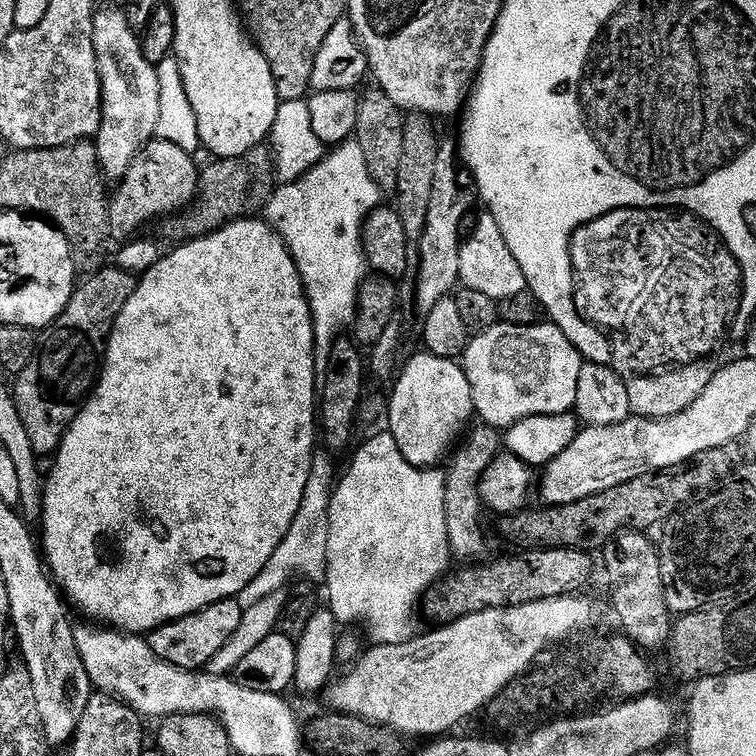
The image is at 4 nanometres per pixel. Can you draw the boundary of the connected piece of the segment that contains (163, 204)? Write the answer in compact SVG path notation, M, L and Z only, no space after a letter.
M174 143L156 145L154 150L141 151L125 172L118 196L123 208L124 224L127 229L140 226L161 216L171 215L179 204L193 199L198 188L198 166L196 168L191 153Z

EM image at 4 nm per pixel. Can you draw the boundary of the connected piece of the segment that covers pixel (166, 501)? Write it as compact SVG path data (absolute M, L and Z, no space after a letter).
M259 218L259 220L252 220L252 221L250 221L250 222L246 222L246 221L247 221L247 220L236 220L236 221L233 221L233 222L229 222L229 223L227 223L227 224L225 224L225 225L223 225L223 226L221 226L221 227L219 227L219 228L218 228L218 229L216 229L216 231L214 231L214 232L209 232L209 234L208 234L208 235L206 235L206 236L197 236L197 238L196 238L196 239L189 239L189 240L188 240L188 241L187 241L187 242L185 242L185 243L181 243L181 244L180 244L180 245L179 245L179 246L176 246L176 247L173 247L173 248L172 248L172 250L173 250L173 252L172 252L172 253L170 253L170 254L169 254L169 256L168 256L168 253L167 253L167 254L164 254L164 255L161 255L161 257L160 257L160 260L159 260L159 261L157 261L157 263L156 263L156 264L155 264L155 265L153 265L153 267L152 267L152 268L151 268L151 269L149 269L149 271L148 271L148 272L146 272L146 273L144 273L144 275L141 275L141 276L140 276L140 277L139 277L139 280L138 280L138 283L137 283L137 284L136 284L136 285L135 285L135 287L133 287L133 290L132 290L132 293L131 293L131 294L130 294L130 298L129 298L129 299L128 299L128 301L127 301L127 302L126 302L126 306L122 306L122 310L121 310L121 311L120 311L120 313L119 313L119 314L118 314L118 318L117 318L117 319L116 319L116 321L115 321L115 322L114 322L114 326L113 326L113 327L112 327L112 335L111 335L111 336L109 336L109 337L108 337L108 347L107 347L107 349L106 349L106 351L105 351L105 353L104 353L104 355L103 355L103 357L102 357L102 371L101 371L101 372L100 372L100 373L99 373L99 376L98 376L98 383L97 383L97 384L96 384L96 385L95 385L95 388L94 388L94 391L93 391L93 392L92 392L92 393L91 393L91 395L89 395L89 397L88 397L88 399L87 399L87 400L85 400L85 401L84 401L84 403L83 403L83 405L82 405L82 407L81 407L81 409L80 409L80 411L79 411L79 412L77 412L77 413L76 413L76 417L75 417L75 418L74 418L74 419L73 419L73 420L72 420L72 424L71 424L71 425L70 425L70 426L69 426L69 427L68 427L68 428L67 428L67 430L65 430L65 431L64 431L64 437L62 437L62 439L61 439L61 440L60 440L60 447L59 447L59 448L57 448L57 449L56 449L56 451L55 451L55 453L54 453L54 459L56 459L56 461L54 461L54 462L53 462L53 464L52 464L52 473L50 473L50 474L49 474L49 476L48 476L48 485L46 485L46 486L45 486L45 488L44 488L44 540L43 540L43 536L42 536L42 555L43 555L43 557L44 557L44 559L45 559L45 561L46 561L46 567L47 567L47 569L48 569L48 571L49 571L49 573L51 573L51 575L52 575L52 576L53 576L53 577L54 577L54 580L55 580L55 583L56 583L56 584L57 584L57 585L59 585L59 587L60 587L60 588L61 588L61 589L62 589L62 592L63 592L63 595L64 595L64 596L65 596L65 597L67 597L67 599L68 599L68 600L69 600L69 601L71 601L71 603L72 603L72 604L73 604L73 605L75 605L75 604L74 604L74 603L76 603L76 604L77 604L77 606L78 606L78 607L80 607L80 608L81 608L81 610L82 610L82 611L84 611L84 612L85 612L85 614L86 614L86 615L88 615L88 616L93 616L93 618L94 618L94 619L96 619L96 620L93 620L93 621L96 621L96 622L103 622L103 623L104 623L104 624L105 624L105 625L108 625L108 626L111 626L111 627L113 627L113 628L115 628L115 629L117 629L117 630L119 630L119 631L121 631L121 632L123 632L123 633L125 633L125 634L151 634L151 633L153 633L153 632L155 632L155 631L156 631L156 629L157 629L157 628L160 628L160 627L162 627L162 626L163 626L163 624L168 624L168 623L170 623L170 622L171 622L171 621L172 621L172 620L177 620L177 619L178 619L178 618L182 618L182 617L183 617L183 616L189 616L189 615L190 615L190 614L194 614L194 613L195 613L195 612L197 612L197 611L198 611L198 610L202 610L202 609L203 609L203 608L205 608L205 607L206 607L206 606L210 606L210 605L211 605L211 604L217 604L217 603L218 603L218 601L219 601L219 600L226 600L226 599L229 599L229 598L234 598L234 597L237 597L237 595L238 595L238 594L239 594L239 593L240 593L240 591L241 591L241 589L243 589L243 587L245 587L245 586L246 586L246 585L248 585L248 583L250 583L250 581L251 581L251 579L253 579L253 578L254 578L254 577L255 577L255 575L257 575L257 573L259 573L259 571L261 571L261 569L263 569L263 567L265 567L265 565L266 565L266 564L267 564L267 562L268 562L268 560L269 560L269 559L270 559L270 558L271 558L271 556L272 556L272 555L273 555L273 553L274 553L274 552L275 552L275 550L276 550L276 548L277 548L277 546L278 546L278 545L279 545L279 544L280 544L280 543L281 543L281 542L282 542L282 540L283 540L283 538L284 538L284 535L285 535L285 534L287 534L287 530L288 530L288 528L289 528L289 526L290 526L290 524L291 524L291 522L292 522L292 519L293 519L293 517L295 517L295 515L296 515L296 512L297 512L297 510L298 510L298 509L299 509L299 508L300 508L300 504L301 504L301 502L302 502L302 501L303 501L303 496L304 496L304 494L305 494L305 490L306 490L306 486L307 486L307 485L308 485L308 478L309 478L309 476L311 476L311 474L312 474L312 469L313 469L313 467L314 467L314 459L313 459L313 460L312 460L312 447L314 447L314 446L315 446L315 444L318 444L318 375L317 375L317 373L316 373L316 368L315 368L315 330L314 330L314 328L313 328L313 320L312 320L312 312L311 312L311 308L310 308L310 306L309 306L309 304L308 304L308 297L306 297L306 296L305 296L305 286L304 286L304 283L303 283L303 281L302 281L302 280L301 280L301 278L300 278L300 274L299 274L299 273L298 273L298 272L297 272L297 269L296 269L296 265L295 265L295 263L294 263L294 261L293 261L293 260L292 260L292 259L291 259L291 257L290 257L290 253L289 253L289 250L288 250L288 248L287 248L287 247L285 247L285 245L284 245L284 244L283 244L283 243L282 243L282 242L281 242L281 239L280 239L280 238L279 238L279 237L278 237L278 236L277 236L277 235L276 235L276 234L275 234L275 233L274 233L274 232L273 232L273 229L272 229L272 228L271 228L271 227L269 227L269 225L268 225L268 224L267 224L267 223L265 223L265 221L264 221L264 220L263 220L263 219L260 219L260 218Z

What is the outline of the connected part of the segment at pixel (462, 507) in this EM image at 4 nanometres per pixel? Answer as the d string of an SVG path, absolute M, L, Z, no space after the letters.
M491 426L479 427L476 429L473 427L463 437L459 447L451 453L452 465L446 468L444 478L444 509L446 510L448 542L451 551L455 555L457 552L460 556L480 556L484 552L484 532L480 529L480 512L482 513L479 490L480 475L502 448L502 436L497 429Z

